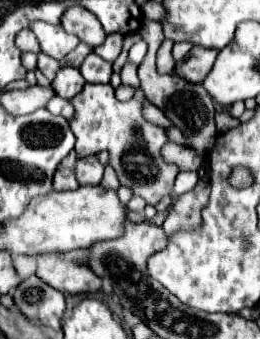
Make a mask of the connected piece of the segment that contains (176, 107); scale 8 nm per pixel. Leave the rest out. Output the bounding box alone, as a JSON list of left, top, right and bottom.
[139,22,217,156]

